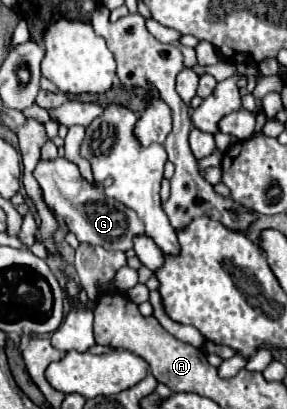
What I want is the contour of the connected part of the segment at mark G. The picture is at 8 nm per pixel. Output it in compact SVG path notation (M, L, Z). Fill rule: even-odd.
M57 157L55 161L39 161L35 179L45 193L45 201L67 221L69 231L75 233L81 243L127 251L133 247L133 239L143 235L143 223L137 213L123 203L105 197L101 185L89 185L85 179L81 179L79 169L65 157Z

